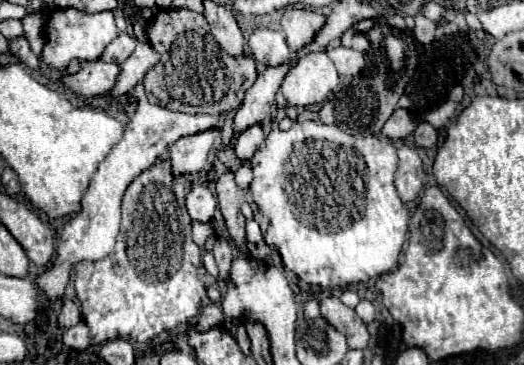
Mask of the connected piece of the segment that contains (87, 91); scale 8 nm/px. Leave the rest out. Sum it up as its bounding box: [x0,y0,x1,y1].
[63,59,121,97]

